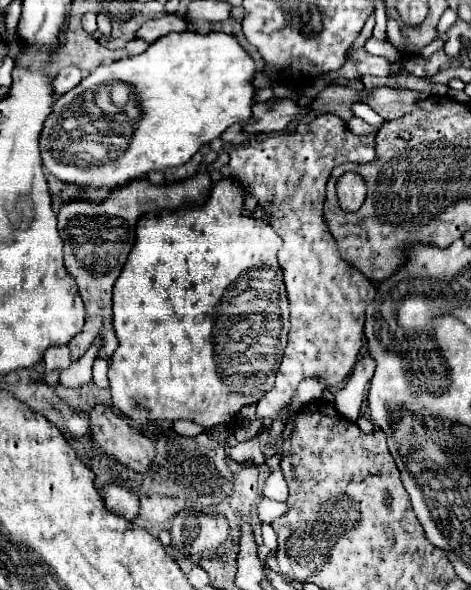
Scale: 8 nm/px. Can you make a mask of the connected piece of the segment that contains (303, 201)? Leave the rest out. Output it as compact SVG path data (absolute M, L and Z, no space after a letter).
M316 116L308 134L268 135L257 141L254 135L232 146L232 178L250 192L266 212L270 226L284 240L278 262L288 292L290 332L276 382L256 404L256 420L272 418L270 442L282 434L278 412L286 406L304 378L320 378L324 388L336 388L352 372L364 346L364 310L376 296L376 286L354 266L342 260L334 236L324 222L326 182L334 166L344 162L368 164L376 158L376 136L356 136L338 116Z

